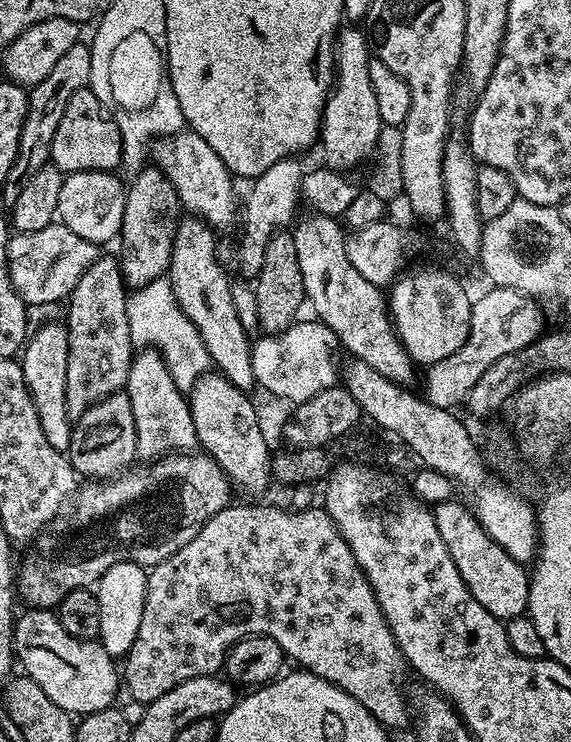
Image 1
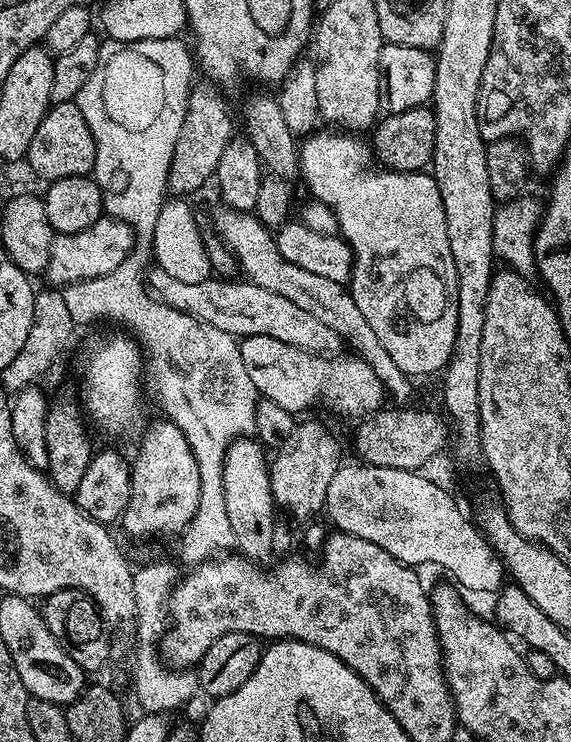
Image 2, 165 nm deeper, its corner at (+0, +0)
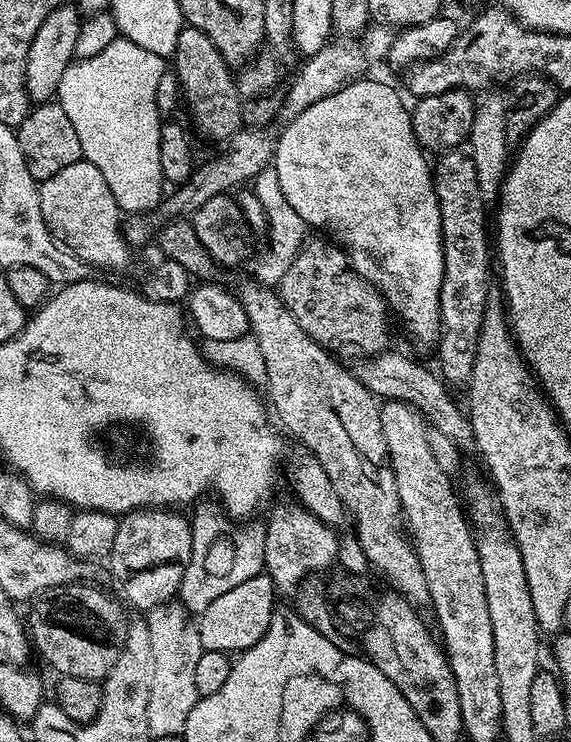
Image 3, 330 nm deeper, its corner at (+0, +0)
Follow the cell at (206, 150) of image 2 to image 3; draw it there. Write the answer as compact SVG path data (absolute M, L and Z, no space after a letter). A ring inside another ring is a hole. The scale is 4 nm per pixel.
M184 26L178 36L174 62L176 80L184 91L184 100L201 134L212 140L227 141L240 131L240 95L236 89L236 76L222 54L218 54L218 46L214 46L214 42L210 42L202 30Z

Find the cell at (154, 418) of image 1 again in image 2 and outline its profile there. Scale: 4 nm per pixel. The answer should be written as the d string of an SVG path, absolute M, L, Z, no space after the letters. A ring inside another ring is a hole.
M173 420L160 421L143 433L144 441L136 452L136 461L131 461L132 489L130 502L122 517L122 525L132 536L173 536L179 537L188 523L196 516L200 479L198 462L186 434L178 430Z

